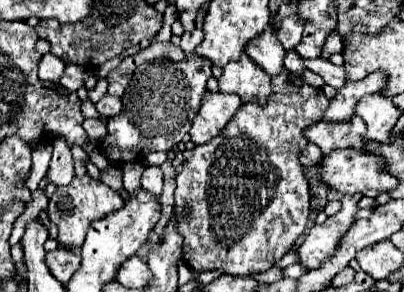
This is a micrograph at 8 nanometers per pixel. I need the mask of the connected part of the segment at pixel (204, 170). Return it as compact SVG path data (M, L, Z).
M287 69L279 77L271 79L271 89L273 89L273 95L269 97L265 107L259 105L257 101L241 105L239 113L235 113L235 117L231 119L231 125L227 125L227 129L221 133L221 137L215 137L215 141L209 141L209 143L203 143L203 145L195 145L193 149L185 149L183 151L183 155L187 159L185 167L179 165L177 157L171 161L173 167L179 171L177 173L177 191L175 191L175 219L177 219L177 231L183 237L183 261L195 273L205 273L205 271L221 271L221 273L229 273L229 275L257 275L257 273L263 273L263 271L271 269L275 265L275 261L279 261L287 251L291 251L297 237L305 231L307 217L309 217L311 193L309 193L309 179L305 177L305 167L299 161L301 151L307 147L307 137L303 135L303 131L309 125L323 119L323 113L329 107L329 99L325 97L323 89L317 89L317 87L311 87L311 85L303 83L301 77L293 75Z

